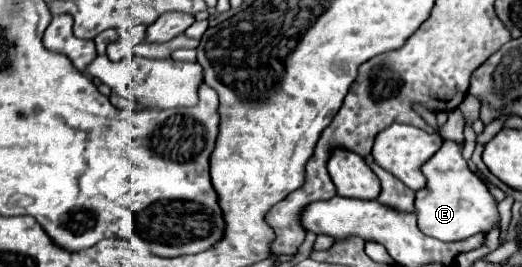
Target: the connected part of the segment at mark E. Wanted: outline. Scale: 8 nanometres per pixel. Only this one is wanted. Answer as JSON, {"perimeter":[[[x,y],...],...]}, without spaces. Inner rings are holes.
{"perimeter":[[[445,141],[441,151],[431,157],[421,169],[427,177],[427,185],[415,195],[415,211],[419,217],[419,229],[439,241],[463,241],[479,231],[489,233],[499,223],[497,201],[485,187],[485,183],[469,169],[463,159],[463,147],[455,141]]]}

